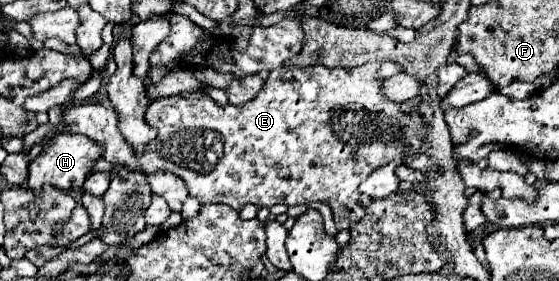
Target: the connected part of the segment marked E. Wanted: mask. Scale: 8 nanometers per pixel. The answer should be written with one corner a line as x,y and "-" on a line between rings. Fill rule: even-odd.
367,62
367,64
361,64
361,66
355,66
355,68
325,68
321,64
317,66
309,66
309,68
277,68
269,74
265,86
261,88
261,92
251,100
251,102
245,102
245,104
225,104
225,106
219,106
215,100
211,100
207,94
203,92
195,92
195,94
177,94
177,96
169,96
169,98
159,98
155,102
149,104
147,108
147,114
145,114
145,122
157,130
157,138
149,142
149,148
145,148
145,152
141,152
141,156
137,156
137,152
133,152
133,148
129,148
129,144
125,144
125,138
121,136
119,128
117,128
117,112
113,112
111,108
105,108
101,104
81,104
81,106
73,106
69,110
63,112
63,122
69,124
69,134
85,134
87,138
91,138
95,144
101,144
101,148
105,150
103,152
103,158
115,166
125,166
129,170
135,170
135,172
141,172
141,174
153,174
153,172
171,172
179,178
185,180
187,188
189,188
189,194
195,196
201,204
213,204
213,202
219,202
219,204
227,204
231,206
233,210
241,210
245,204
257,204
259,208
261,206
273,206
273,204
287,204
287,206
297,206
297,204
305,204
305,202
323,202
323,204
329,204
331,210
333,210
333,216
335,216
335,226
337,230
351,230
363,216
365,216
365,208
371,204
371,198
369,196
361,196
359,192
359,184
377,168
377,166
383,166
383,164
389,164
393,162
397,156
401,156
403,160
411,158
411,156
417,156
417,154
423,154
425,150
425,136
429,132
429,126
425,124
425,120
421,118
421,112
419,108
415,106
411,112
403,112
401,110
401,102
393,102
389,100
381,90
383,90
383,78
377,76
381,64
377,62

